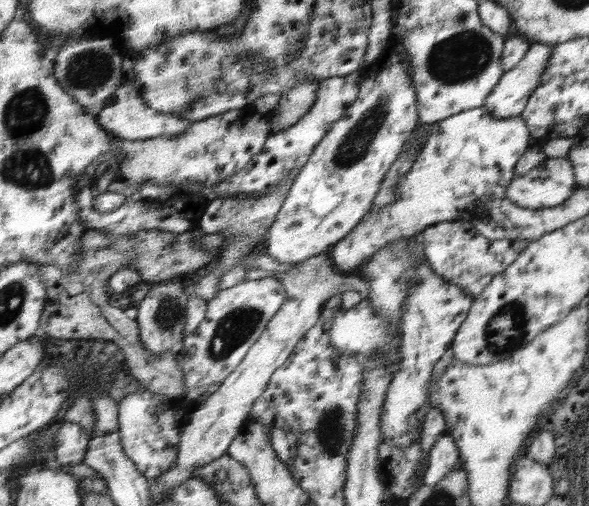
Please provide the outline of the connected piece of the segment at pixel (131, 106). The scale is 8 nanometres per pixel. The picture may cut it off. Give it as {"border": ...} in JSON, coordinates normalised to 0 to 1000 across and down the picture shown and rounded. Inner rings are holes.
{"border":[[[212,154],[207,156],[209,168],[195,180],[185,204],[175,211],[171,223],[165,227],[166,241],[173,245],[187,267],[200,273],[233,279],[256,275],[275,267],[299,269],[324,251],[328,239],[304,233],[294,225],[273,223],[263,213],[253,211],[248,200],[238,190],[236,180],[222,168]]]}

